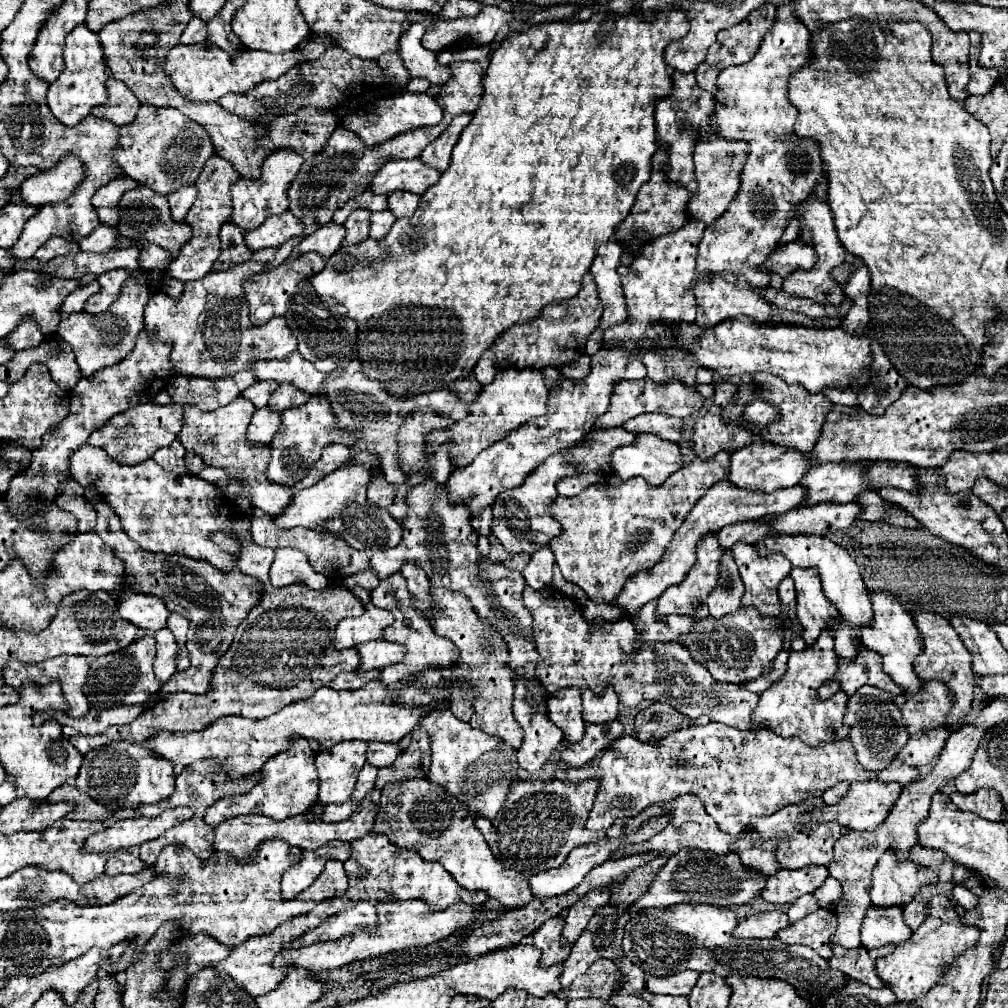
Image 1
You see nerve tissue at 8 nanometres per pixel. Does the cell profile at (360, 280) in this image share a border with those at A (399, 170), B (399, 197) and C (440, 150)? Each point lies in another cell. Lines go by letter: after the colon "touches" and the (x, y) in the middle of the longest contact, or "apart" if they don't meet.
A: touches (432, 185)
B: touches (415, 210)
C: touches (456, 141)

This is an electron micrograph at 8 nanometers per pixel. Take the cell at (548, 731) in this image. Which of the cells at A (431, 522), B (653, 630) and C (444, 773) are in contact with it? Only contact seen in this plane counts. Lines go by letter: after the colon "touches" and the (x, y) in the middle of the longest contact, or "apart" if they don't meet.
A: touches (524, 696)
B: apart
C: touches (517, 759)

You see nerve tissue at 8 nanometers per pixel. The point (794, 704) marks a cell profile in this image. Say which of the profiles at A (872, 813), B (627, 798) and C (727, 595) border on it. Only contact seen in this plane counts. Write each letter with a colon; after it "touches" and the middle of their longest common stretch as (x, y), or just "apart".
A: apart
B: touches (799, 737)
C: apart

